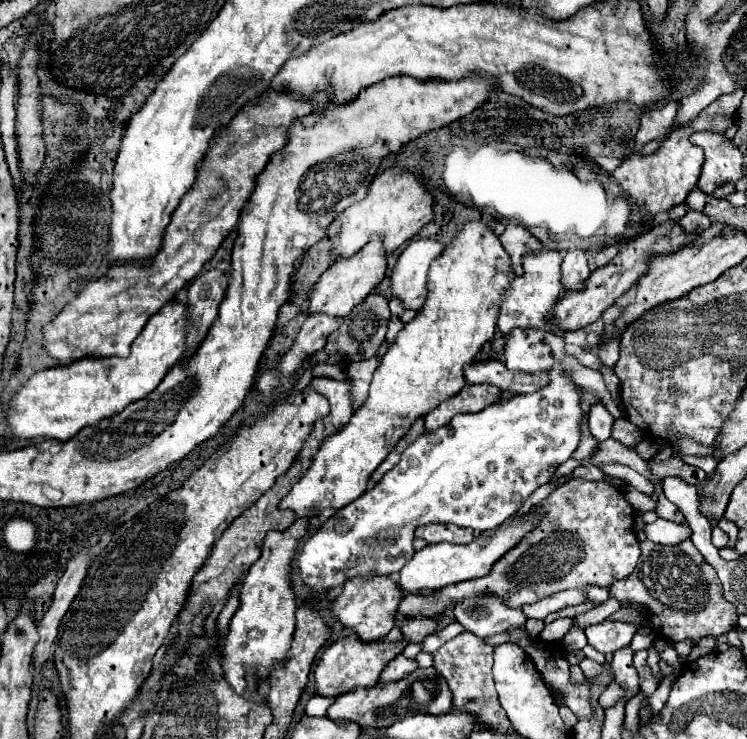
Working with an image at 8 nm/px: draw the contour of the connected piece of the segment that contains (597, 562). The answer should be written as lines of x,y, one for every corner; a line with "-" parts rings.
570,479
552,491
542,505
546,519
508,551
486,577
444,587
428,597
406,595
398,613
408,617
432,617
450,603
486,591
496,593
510,607
522,607
564,589
584,589
588,585
610,589
614,581
624,579
634,571
640,557
640,545
634,533
634,509
620,489
610,483

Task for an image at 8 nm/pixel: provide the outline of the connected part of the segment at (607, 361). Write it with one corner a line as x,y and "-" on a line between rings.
612,339
612,343
604,345
598,351
598,357
600,357
602,365
606,365
606,367
614,367
616,365
616,361
618,361
618,347
620,347
620,341
618,339

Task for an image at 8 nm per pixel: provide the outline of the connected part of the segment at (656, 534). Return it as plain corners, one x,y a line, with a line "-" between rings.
656,519
654,523
644,527
644,533
650,541
658,543
658,545
676,545
684,539
688,539
692,535
692,529
686,523
672,523
666,519

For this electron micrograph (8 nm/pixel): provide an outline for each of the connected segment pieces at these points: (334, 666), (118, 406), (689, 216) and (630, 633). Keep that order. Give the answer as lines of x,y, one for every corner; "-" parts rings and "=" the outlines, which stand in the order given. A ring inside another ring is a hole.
348,635
338,639
336,643
332,643
320,657
316,669
314,669
314,677
316,677
316,691
318,695
324,697
338,697
342,693
352,691
354,687
374,687
378,683
380,671
396,657
404,651
404,647
408,645
406,639
388,643
388,641
374,641
374,643
364,643
362,639
356,639
356,635
=
170,301
158,315
150,317
142,333
134,339
132,351
126,359
122,357
100,357
100,359
80,359
72,365
62,365
62,367
52,367
46,371
36,373
14,397
10,405
10,415
8,415
8,425
12,427
14,435
22,439
32,439
32,437
46,437
46,439
58,439
58,441
68,441
72,439
82,427
96,425
100,419
110,417
120,413
126,405
144,399
148,393
154,391
154,387
164,379
168,373
170,365
174,365
182,353
186,351
186,307
184,303
=
688,211
680,221
680,225
686,231
706,231
710,227
710,223
712,223
710,217
704,215
702,211
=
610,619
598,625
588,625
584,629
588,643
600,653
616,653
618,649
628,647
636,631
638,631
638,625
634,623
622,623
622,621
610,621

